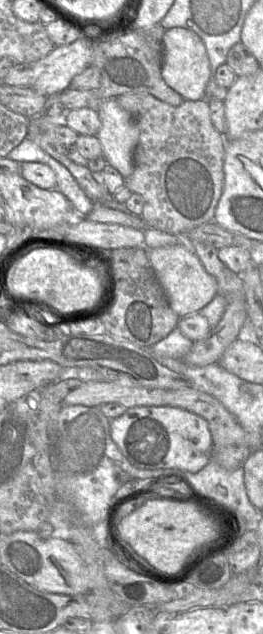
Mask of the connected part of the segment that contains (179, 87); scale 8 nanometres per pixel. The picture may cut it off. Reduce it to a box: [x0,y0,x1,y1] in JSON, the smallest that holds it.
[161,27,210,101]

